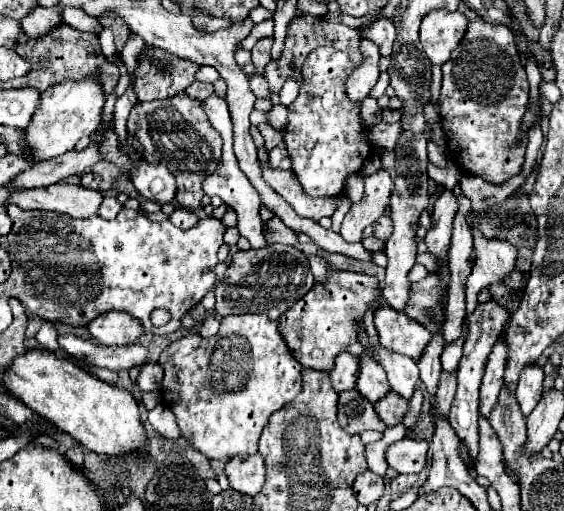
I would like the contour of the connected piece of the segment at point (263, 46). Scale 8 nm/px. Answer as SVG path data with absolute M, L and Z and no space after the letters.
M261 39L261 41L251 49L253 65L255 65L255 75L257 75L257 73L263 73L265 65L271 61L271 45L273 45L271 39Z

